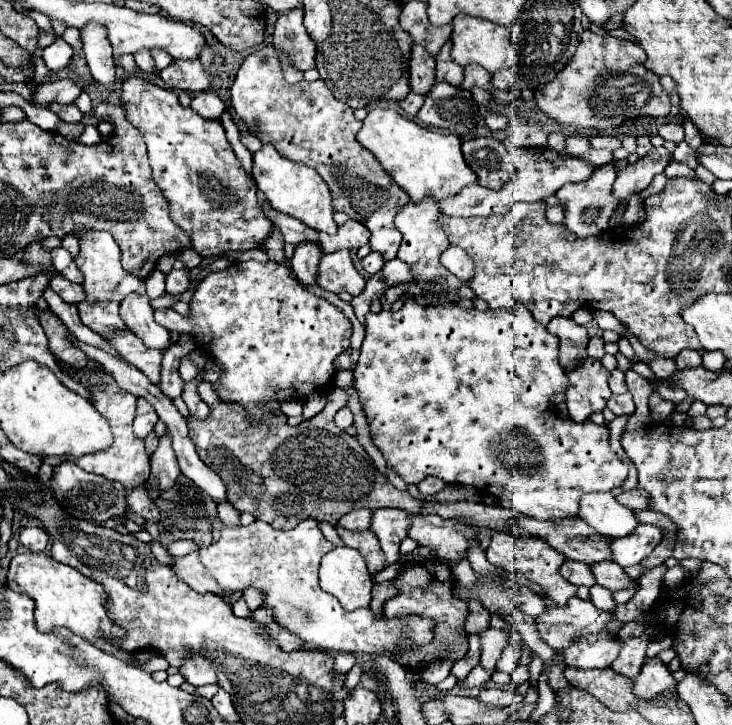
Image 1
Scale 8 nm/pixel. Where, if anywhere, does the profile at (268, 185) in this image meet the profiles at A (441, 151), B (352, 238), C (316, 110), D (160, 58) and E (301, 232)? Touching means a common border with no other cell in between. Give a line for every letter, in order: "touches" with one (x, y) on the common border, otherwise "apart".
A: apart
B: touches (329, 234)
C: touches (309, 166)
D: apart
E: touches (294, 218)

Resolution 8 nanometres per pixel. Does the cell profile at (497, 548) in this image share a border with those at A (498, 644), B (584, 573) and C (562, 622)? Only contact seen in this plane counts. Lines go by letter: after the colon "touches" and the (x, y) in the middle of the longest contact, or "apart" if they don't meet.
A: apart
B: touches (564, 576)
C: touches (562, 605)

